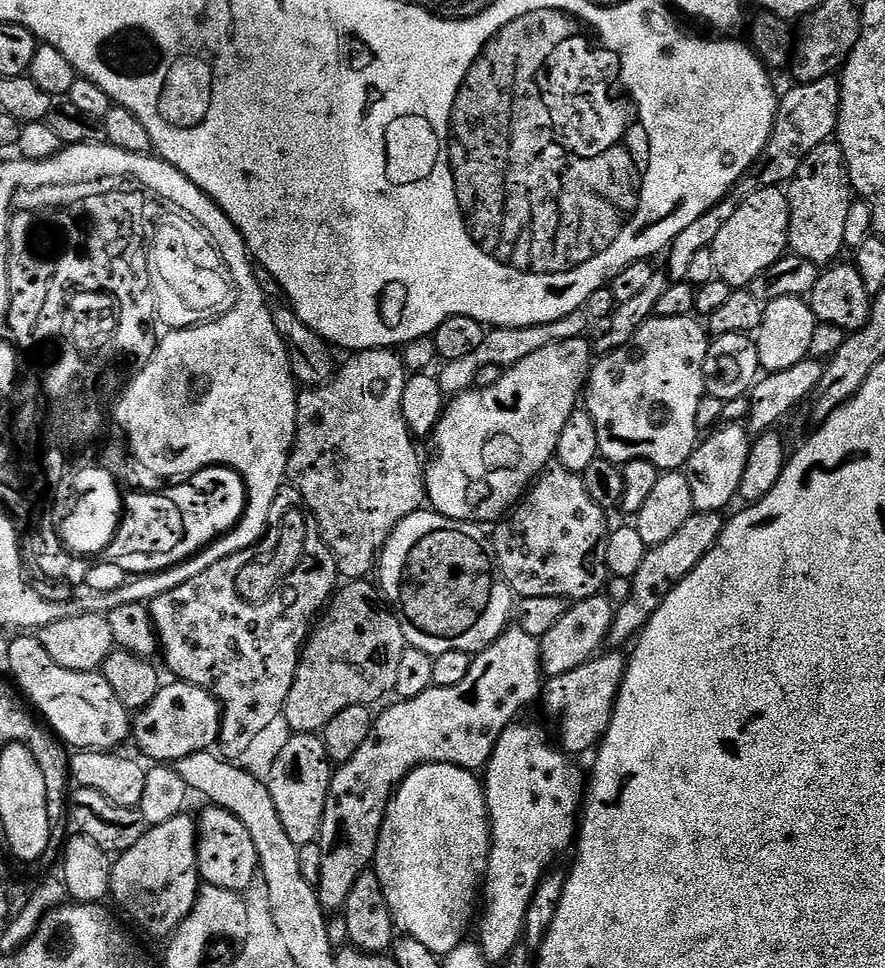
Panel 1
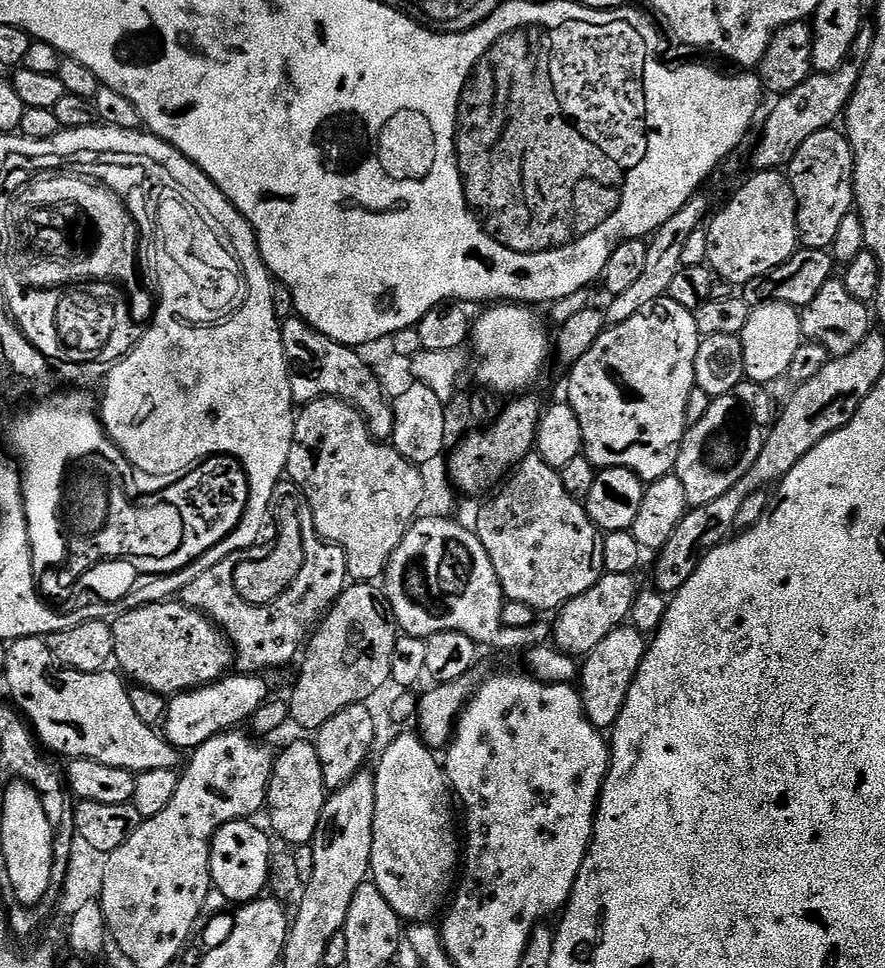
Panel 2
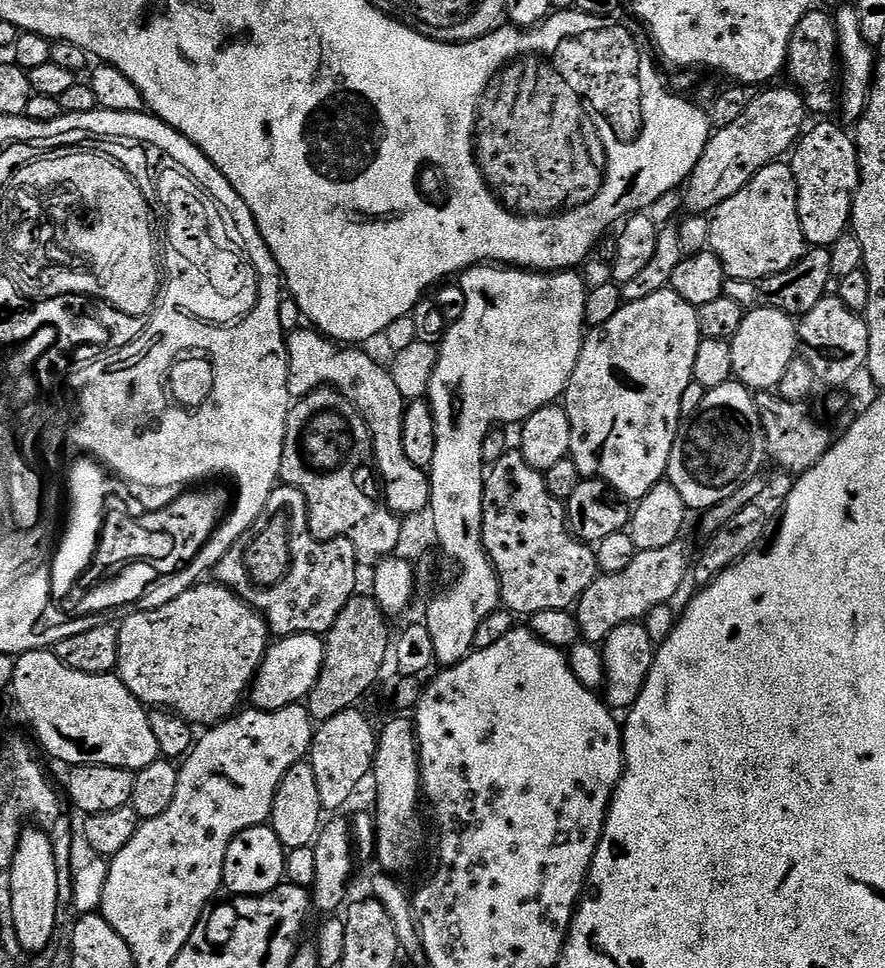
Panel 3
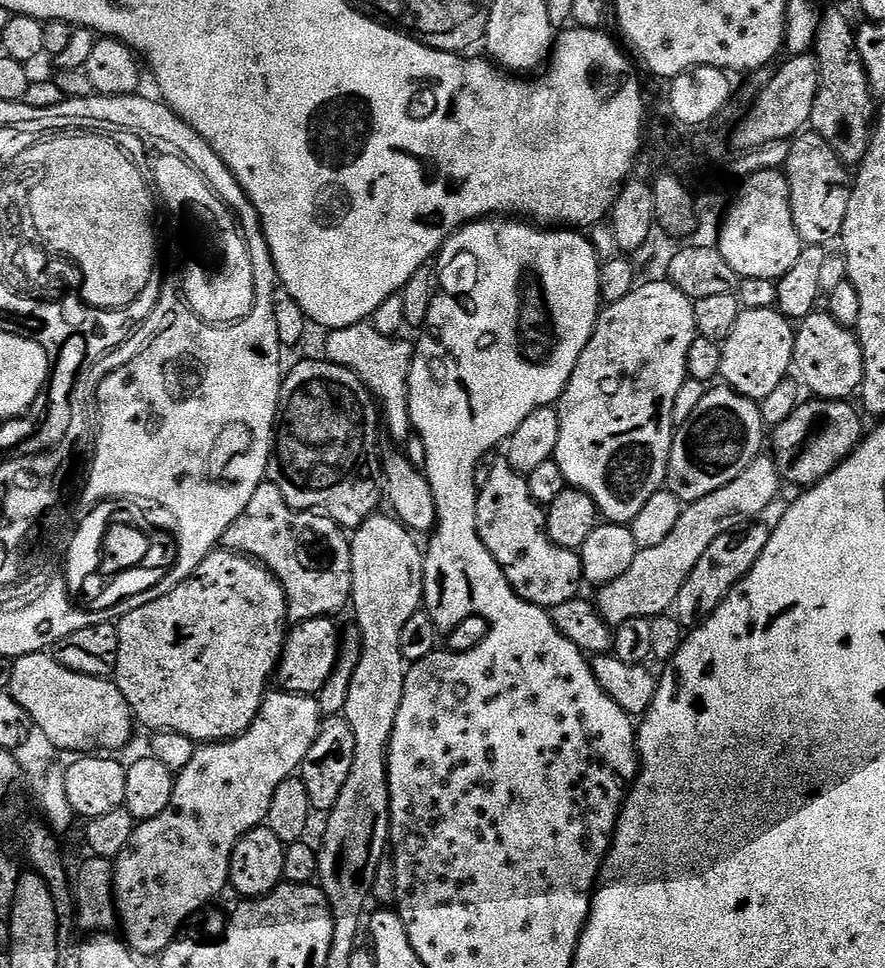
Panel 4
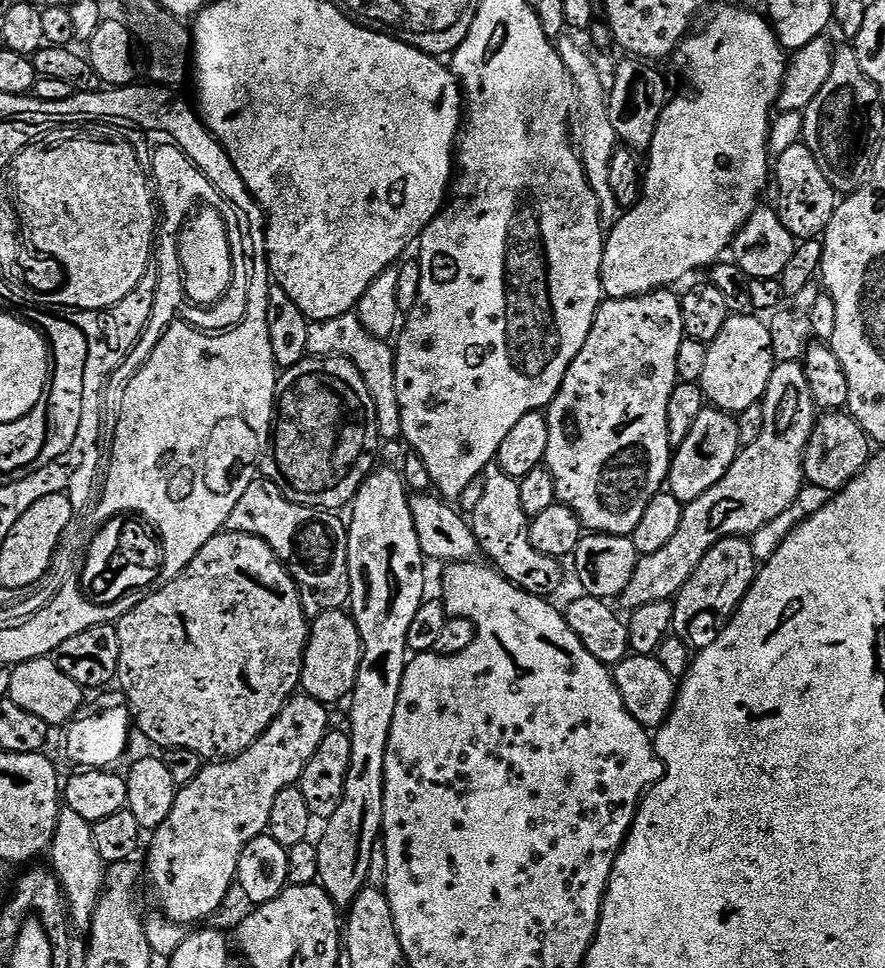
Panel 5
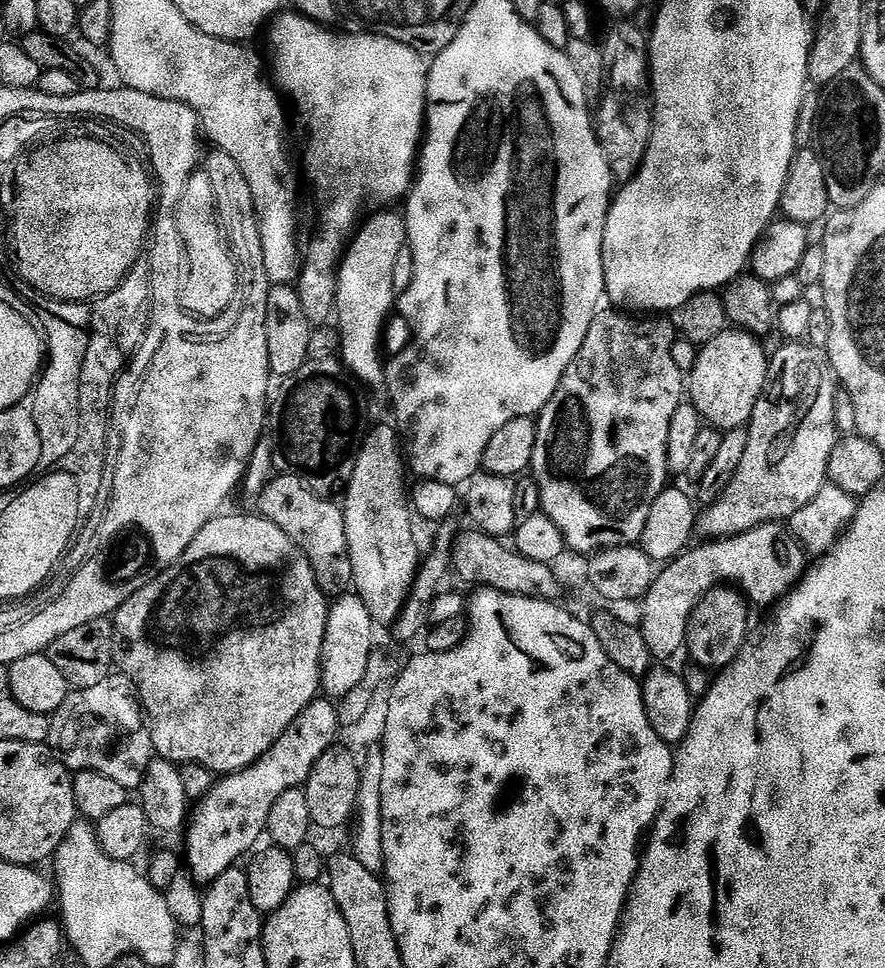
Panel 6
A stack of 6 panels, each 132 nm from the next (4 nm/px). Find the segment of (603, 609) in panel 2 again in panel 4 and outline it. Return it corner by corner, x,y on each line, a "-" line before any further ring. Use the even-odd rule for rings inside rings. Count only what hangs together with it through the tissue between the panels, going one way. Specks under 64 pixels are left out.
764,454
749,468
742,470
730,486
722,486
722,490
714,490
714,494
687,505
678,526
674,526
662,546
639,549
634,566
630,566
622,578
614,578
614,582
603,585
597,591
600,593
594,596
594,603
601,617
608,625
615,626
634,618
657,618
667,608
669,611
675,605
678,590
682,590
714,538
758,518
766,506
781,495
781,487
780,469
776,467
775,459

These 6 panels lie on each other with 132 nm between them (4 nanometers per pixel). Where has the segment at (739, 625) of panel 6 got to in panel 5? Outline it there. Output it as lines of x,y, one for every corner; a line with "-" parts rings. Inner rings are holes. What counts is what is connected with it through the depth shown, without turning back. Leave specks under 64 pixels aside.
742,536
722,538
698,562
698,570
686,578
686,586
674,597
672,632
680,640
685,640
692,650
710,646
716,636
730,622
730,618
740,607
742,598
752,588
756,580
758,561
754,556
751,539

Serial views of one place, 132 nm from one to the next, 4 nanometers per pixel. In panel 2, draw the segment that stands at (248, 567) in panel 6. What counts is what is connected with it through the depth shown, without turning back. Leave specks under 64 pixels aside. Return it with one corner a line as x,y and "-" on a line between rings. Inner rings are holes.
183,602
142,605
112,620
111,625
116,651
115,663
117,665
120,663
119,671
129,681
136,680
132,682
141,688
150,688
155,692
165,694
191,692
193,688
202,688
205,684
215,684
216,681
224,679
229,675
234,664
234,649
231,640
203,612
197,608
187,608

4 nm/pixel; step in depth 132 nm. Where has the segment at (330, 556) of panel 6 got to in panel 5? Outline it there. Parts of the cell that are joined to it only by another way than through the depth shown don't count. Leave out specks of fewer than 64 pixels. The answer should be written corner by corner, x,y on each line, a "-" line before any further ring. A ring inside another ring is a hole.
257,478
246,486
238,506
230,510
227,531
262,538
288,567
300,589
305,614
315,618
327,612
339,612
351,601
352,583
348,569
348,530
337,513
322,508
295,504
285,498
270,478

